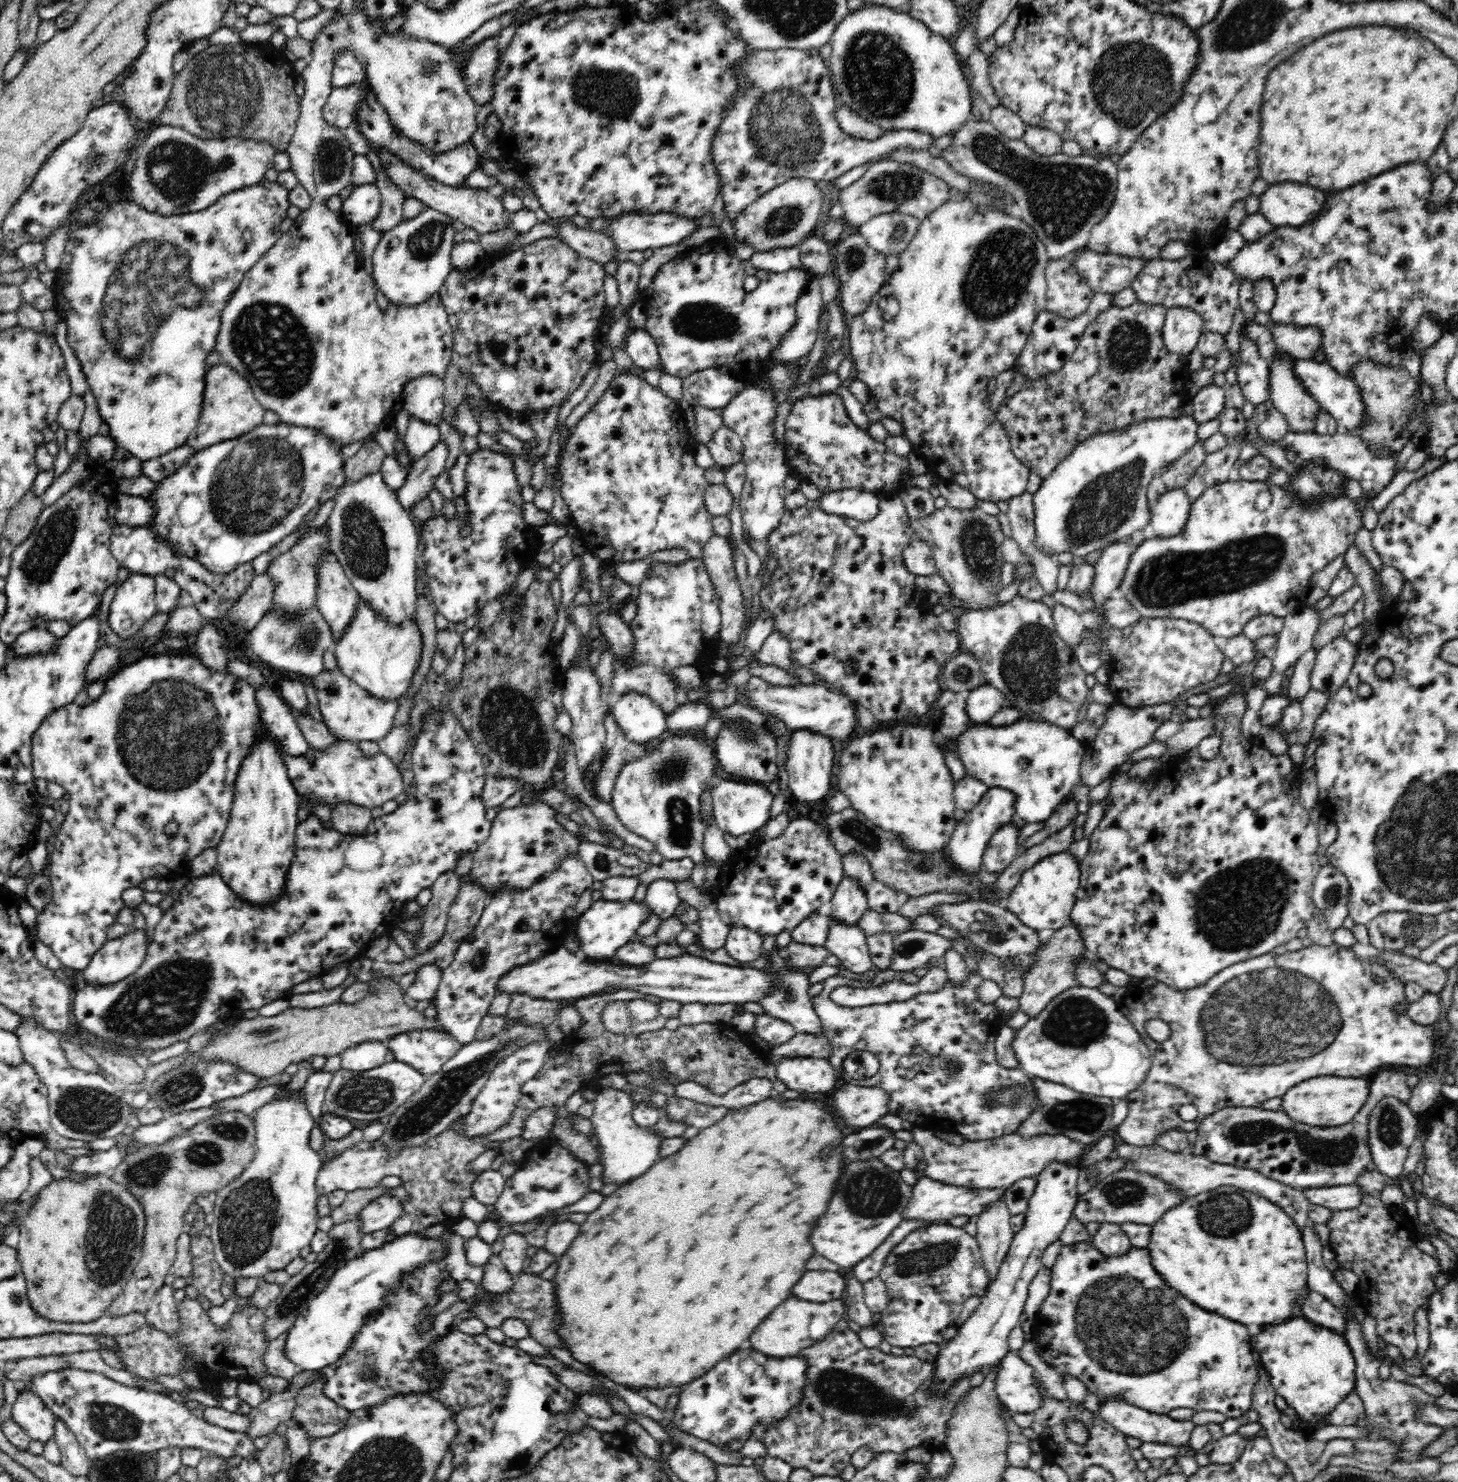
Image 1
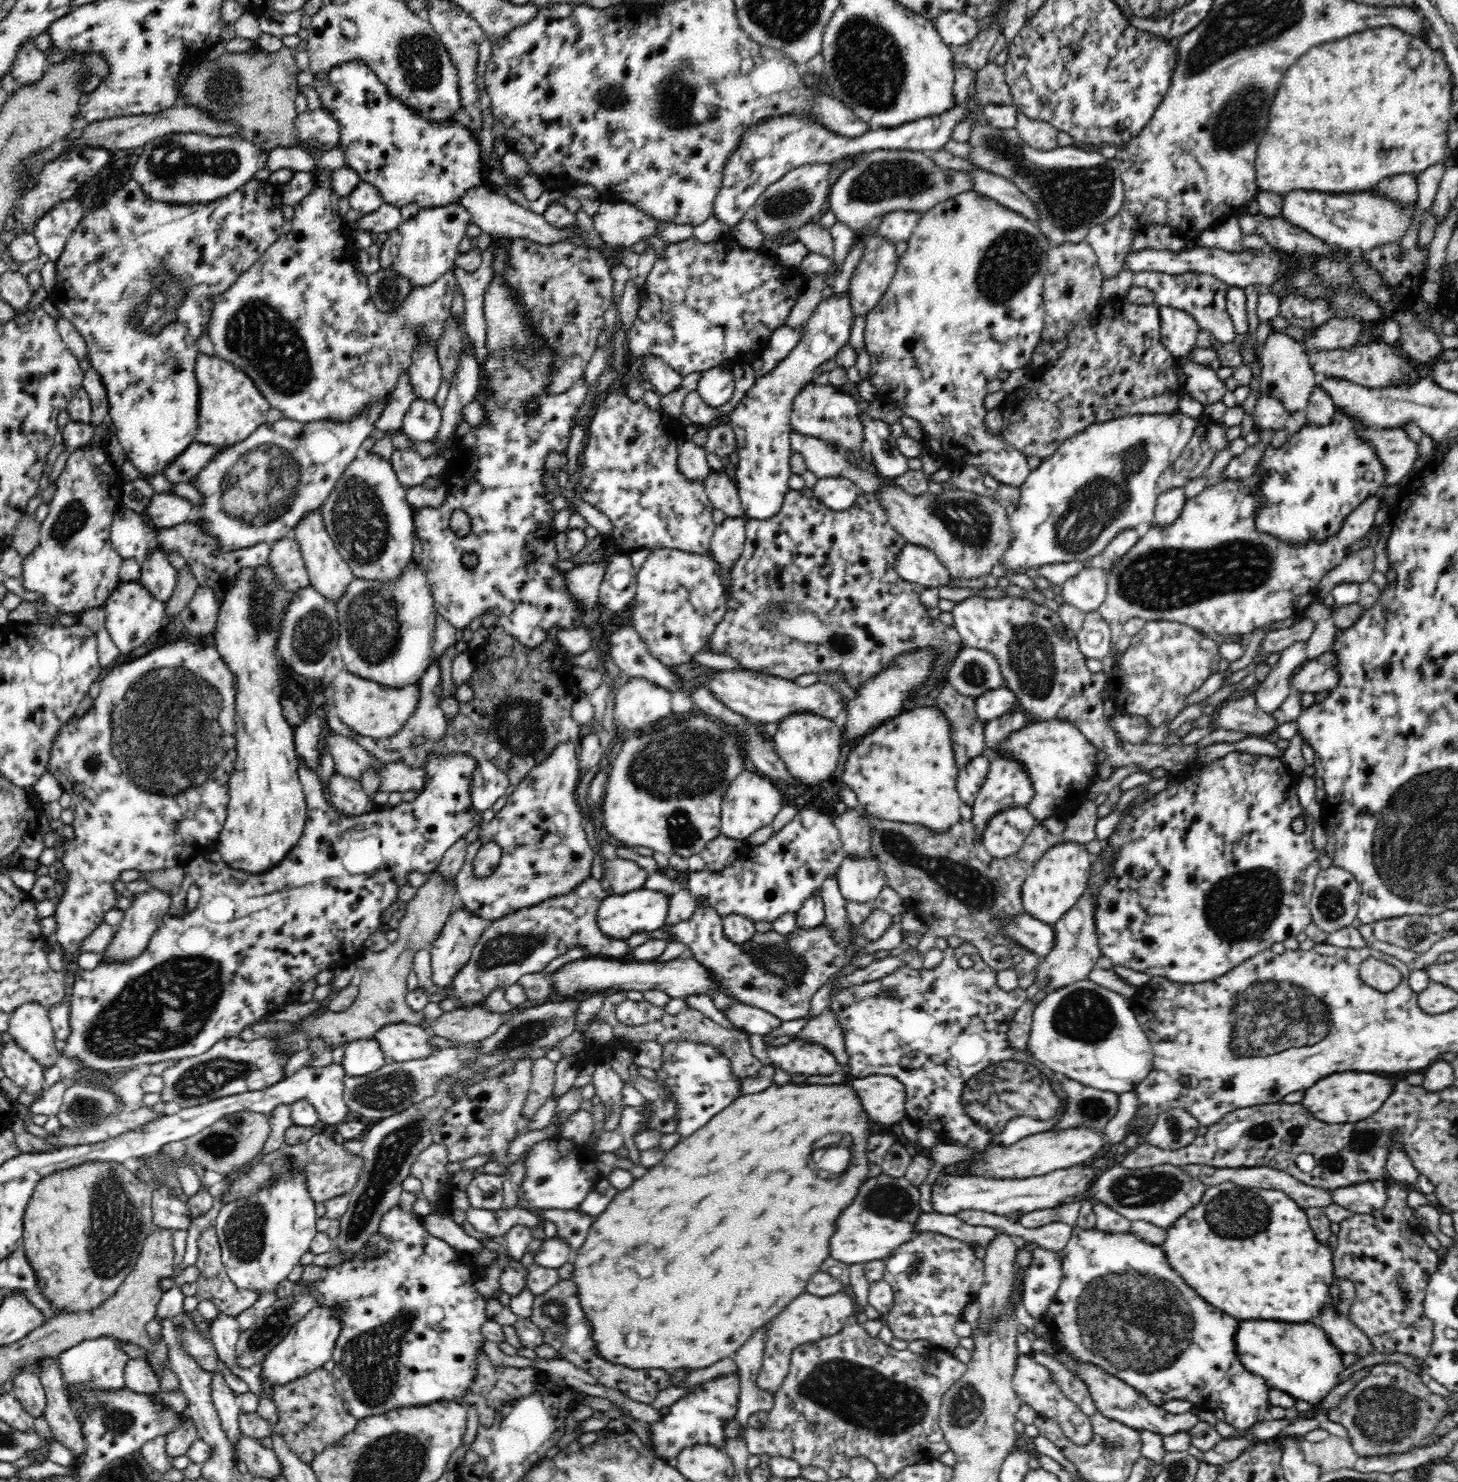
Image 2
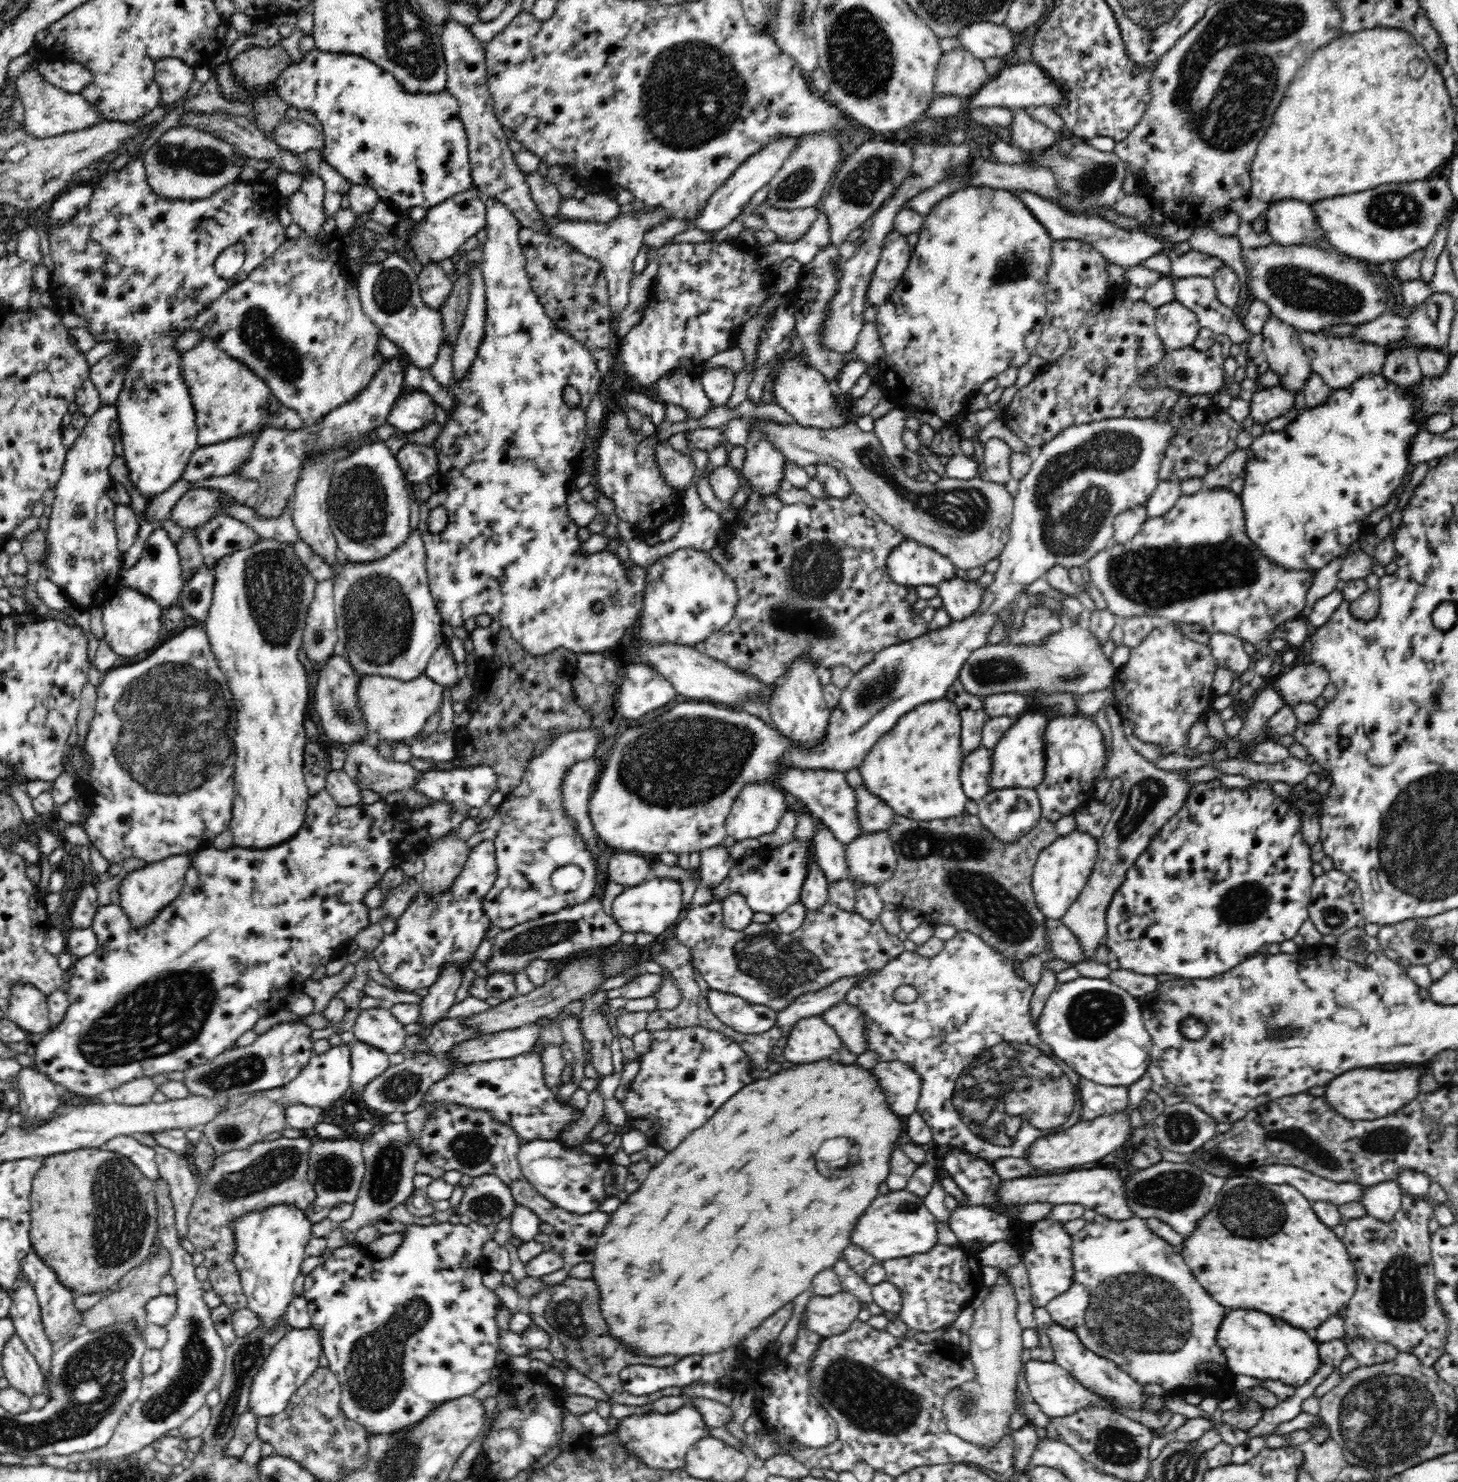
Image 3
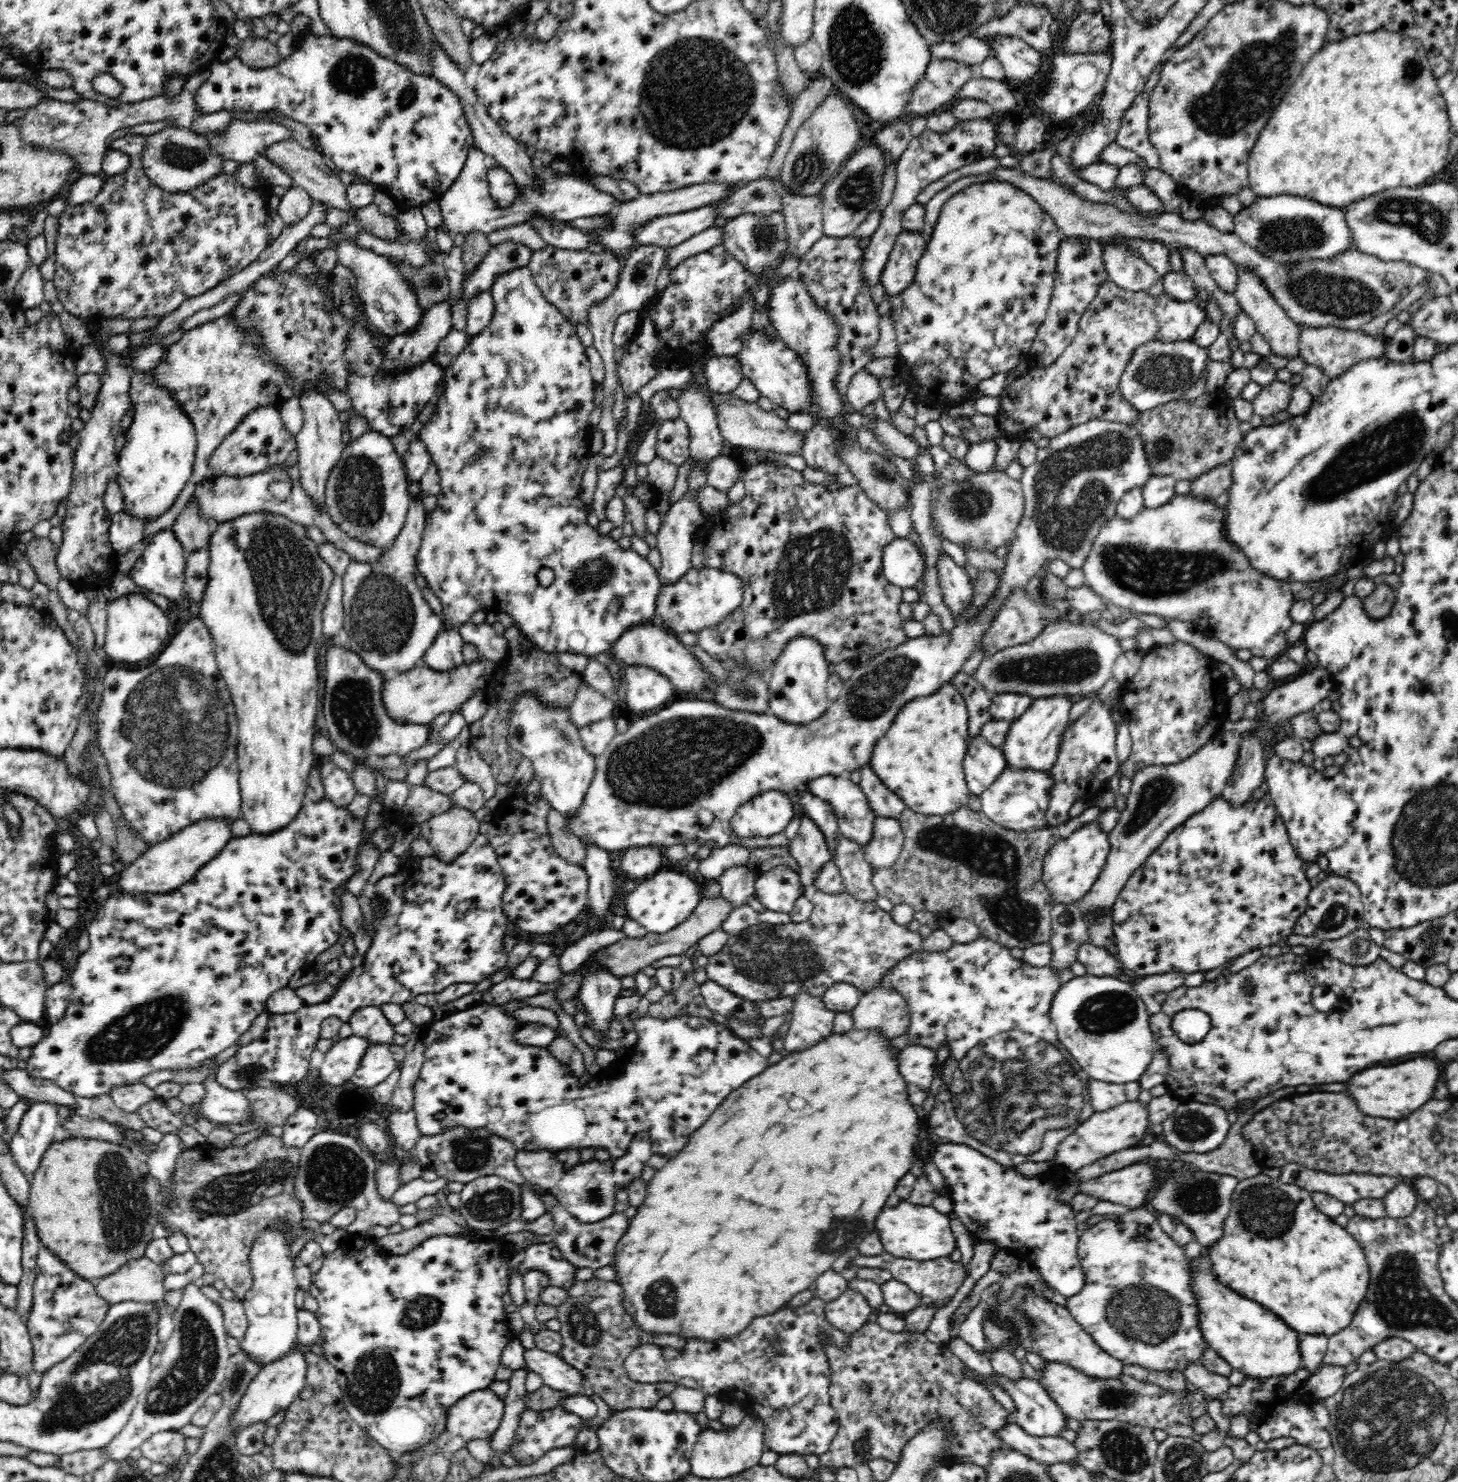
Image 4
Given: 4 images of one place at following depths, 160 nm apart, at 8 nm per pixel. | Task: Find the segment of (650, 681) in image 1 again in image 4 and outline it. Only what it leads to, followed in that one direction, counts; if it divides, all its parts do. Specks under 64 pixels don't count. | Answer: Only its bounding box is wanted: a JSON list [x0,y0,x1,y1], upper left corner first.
[654,567,743,637]

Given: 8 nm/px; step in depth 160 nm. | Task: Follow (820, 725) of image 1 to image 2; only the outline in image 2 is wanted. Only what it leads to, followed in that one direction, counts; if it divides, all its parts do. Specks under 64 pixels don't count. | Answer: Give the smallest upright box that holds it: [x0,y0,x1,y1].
[707,670,846,725]

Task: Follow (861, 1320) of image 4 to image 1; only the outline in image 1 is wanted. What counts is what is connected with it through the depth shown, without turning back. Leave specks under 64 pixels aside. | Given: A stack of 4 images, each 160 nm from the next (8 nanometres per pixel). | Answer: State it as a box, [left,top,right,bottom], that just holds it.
[747,1296,846,1358]

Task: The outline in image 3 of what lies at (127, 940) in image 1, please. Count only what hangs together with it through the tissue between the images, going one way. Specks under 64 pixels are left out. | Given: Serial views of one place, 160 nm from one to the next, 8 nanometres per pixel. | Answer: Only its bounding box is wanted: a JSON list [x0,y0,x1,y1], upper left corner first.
[110,853,192,929]

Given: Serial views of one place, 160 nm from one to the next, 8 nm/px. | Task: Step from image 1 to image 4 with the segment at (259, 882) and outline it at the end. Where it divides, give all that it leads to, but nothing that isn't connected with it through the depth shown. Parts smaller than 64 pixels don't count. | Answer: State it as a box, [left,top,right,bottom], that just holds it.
[200,512,335,836]

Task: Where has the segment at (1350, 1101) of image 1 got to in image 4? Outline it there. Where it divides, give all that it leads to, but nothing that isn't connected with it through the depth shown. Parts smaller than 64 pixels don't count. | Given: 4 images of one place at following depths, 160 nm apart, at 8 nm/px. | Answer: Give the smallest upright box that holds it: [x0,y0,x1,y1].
[1346,1058,1438,1120]

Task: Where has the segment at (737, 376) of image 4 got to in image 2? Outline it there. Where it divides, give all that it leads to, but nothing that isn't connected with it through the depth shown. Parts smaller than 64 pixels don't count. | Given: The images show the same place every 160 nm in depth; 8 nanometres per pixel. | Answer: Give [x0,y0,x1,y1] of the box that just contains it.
[696,366,734,408]

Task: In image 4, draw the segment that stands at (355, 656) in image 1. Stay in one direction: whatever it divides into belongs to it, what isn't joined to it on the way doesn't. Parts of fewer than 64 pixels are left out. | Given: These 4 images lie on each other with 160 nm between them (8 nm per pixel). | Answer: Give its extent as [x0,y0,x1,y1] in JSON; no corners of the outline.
[343,498,443,676]

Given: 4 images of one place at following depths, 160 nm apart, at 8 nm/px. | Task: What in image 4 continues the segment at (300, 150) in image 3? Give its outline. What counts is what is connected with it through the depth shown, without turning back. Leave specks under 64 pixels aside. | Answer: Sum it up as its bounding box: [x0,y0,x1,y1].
[206,119,294,164]

